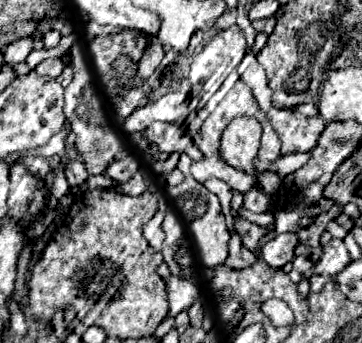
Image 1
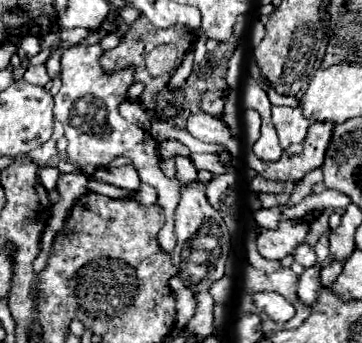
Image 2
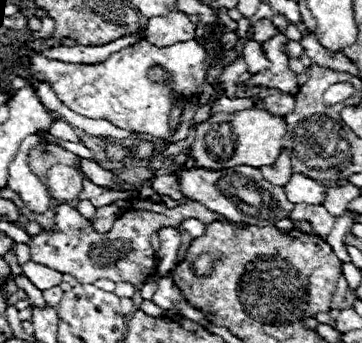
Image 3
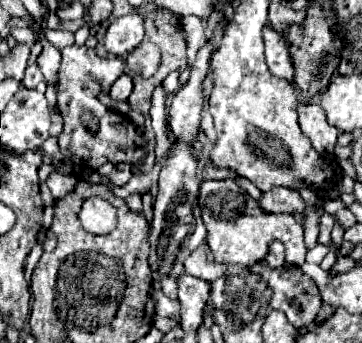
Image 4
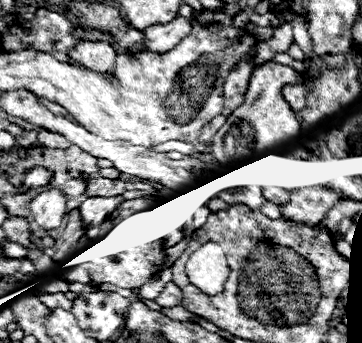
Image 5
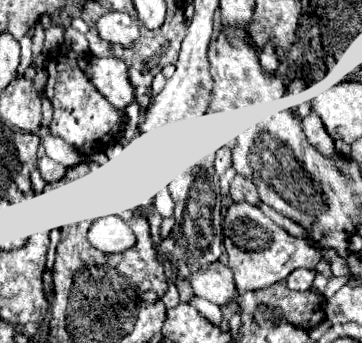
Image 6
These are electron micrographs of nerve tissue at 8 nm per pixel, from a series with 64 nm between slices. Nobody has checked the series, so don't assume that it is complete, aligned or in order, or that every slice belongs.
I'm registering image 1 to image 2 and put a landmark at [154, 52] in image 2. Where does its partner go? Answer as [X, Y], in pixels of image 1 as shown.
[115, 58]

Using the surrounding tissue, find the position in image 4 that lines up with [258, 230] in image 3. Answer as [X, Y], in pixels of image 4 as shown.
[142, 260]

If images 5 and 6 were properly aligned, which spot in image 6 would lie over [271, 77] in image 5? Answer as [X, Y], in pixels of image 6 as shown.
[306, 257]

